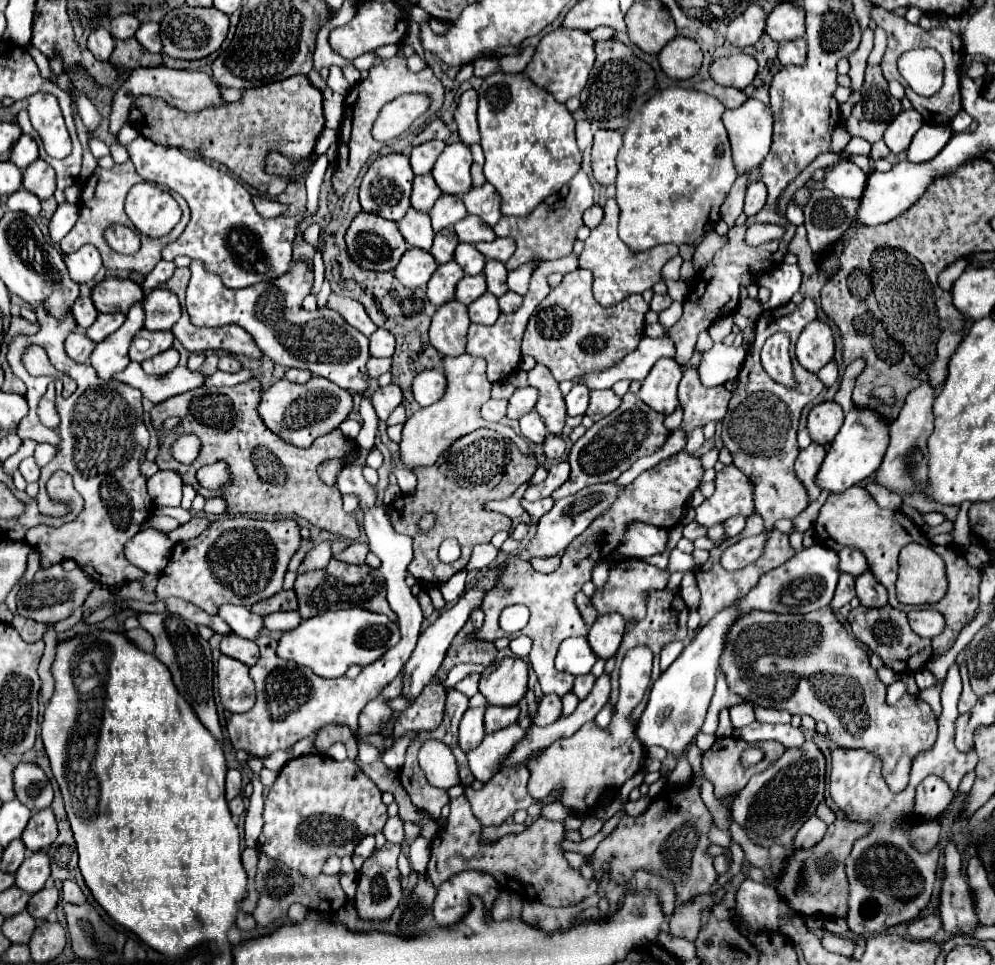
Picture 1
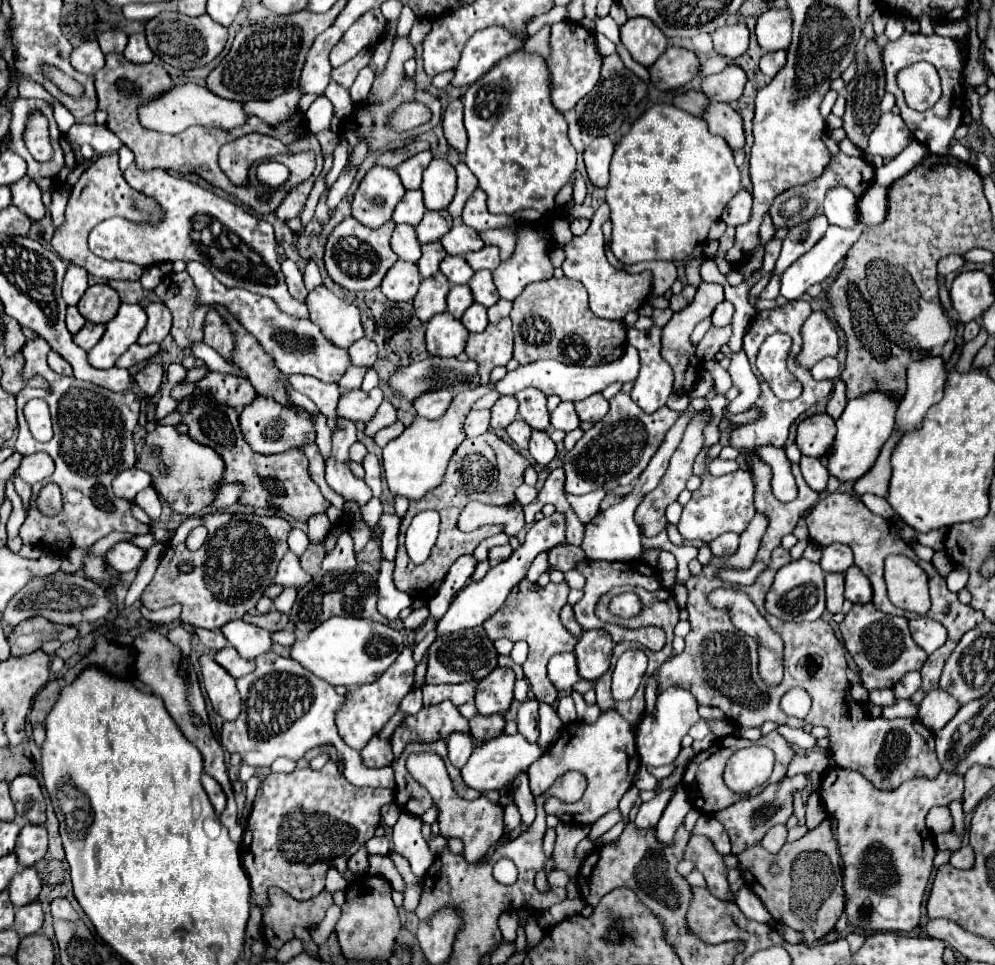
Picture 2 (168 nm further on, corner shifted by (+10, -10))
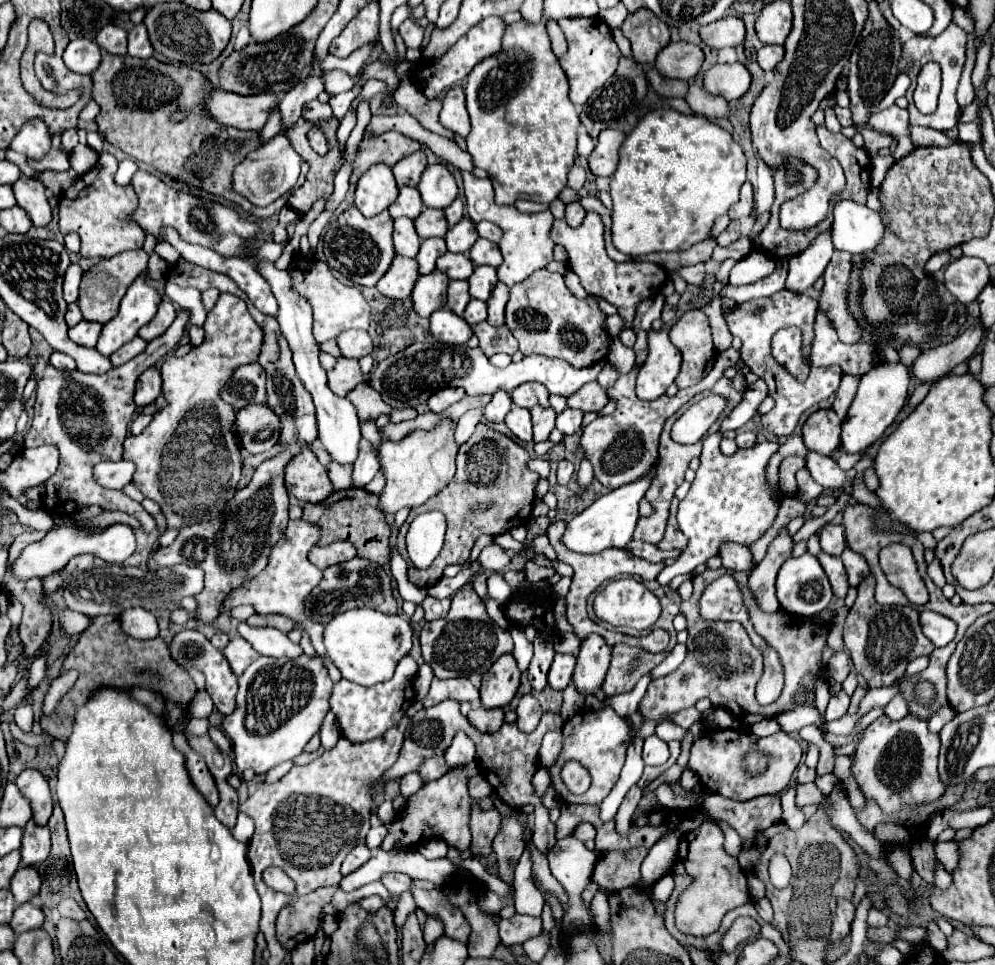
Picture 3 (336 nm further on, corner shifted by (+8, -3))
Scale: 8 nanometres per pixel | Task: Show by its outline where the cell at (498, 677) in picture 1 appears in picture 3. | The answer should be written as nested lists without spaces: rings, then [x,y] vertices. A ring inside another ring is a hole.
[[[503,654],[481,678],[481,704],[485,708],[505,708],[517,694],[519,676],[513,654]]]

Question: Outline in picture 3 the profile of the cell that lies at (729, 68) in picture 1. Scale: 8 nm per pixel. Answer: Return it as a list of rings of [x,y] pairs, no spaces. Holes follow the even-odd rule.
[[[739,62],[715,64],[705,72],[705,90],[723,96],[727,102],[741,98],[751,84],[751,74]]]

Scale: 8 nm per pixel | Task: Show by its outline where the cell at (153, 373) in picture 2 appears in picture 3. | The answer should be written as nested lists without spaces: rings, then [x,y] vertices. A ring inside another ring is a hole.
[[[149,368],[141,378],[137,380],[137,390],[135,390],[135,404],[137,406],[147,406],[153,404],[159,394],[161,394],[161,376],[157,368]]]

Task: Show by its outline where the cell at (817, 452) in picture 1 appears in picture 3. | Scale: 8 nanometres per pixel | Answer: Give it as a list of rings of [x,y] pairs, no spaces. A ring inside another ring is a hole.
[[[809,452],[805,460],[813,480],[821,484],[823,488],[841,488],[845,482],[851,480],[851,472],[841,470],[839,464],[831,456]]]

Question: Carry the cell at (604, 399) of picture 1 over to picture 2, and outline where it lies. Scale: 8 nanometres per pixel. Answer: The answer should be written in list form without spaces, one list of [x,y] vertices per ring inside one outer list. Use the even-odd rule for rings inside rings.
[[[595,393],[595,395],[591,395],[591,397],[583,399],[583,401],[577,401],[575,403],[575,411],[577,411],[581,421],[597,423],[607,415],[609,403],[605,401],[605,397],[601,393]]]

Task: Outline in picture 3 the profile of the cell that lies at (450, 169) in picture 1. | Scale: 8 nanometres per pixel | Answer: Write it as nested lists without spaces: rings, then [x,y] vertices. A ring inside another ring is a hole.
[[[443,164],[427,166],[423,178],[417,186],[421,192],[421,200],[427,208],[447,208],[457,196],[457,184],[453,174]]]

